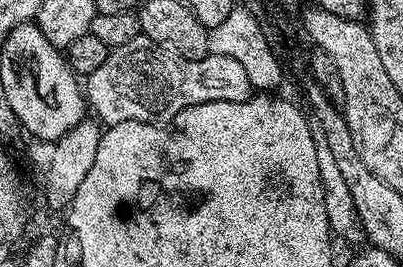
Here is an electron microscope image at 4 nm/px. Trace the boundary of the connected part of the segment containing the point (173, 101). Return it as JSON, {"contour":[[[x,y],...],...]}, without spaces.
{"contour":[[[145,36],[113,47],[108,60],[84,78],[84,97],[97,121],[106,126],[125,122],[168,124],[184,108],[209,102],[246,104],[250,94],[250,80],[240,60],[211,53],[204,58],[185,58]]]}

